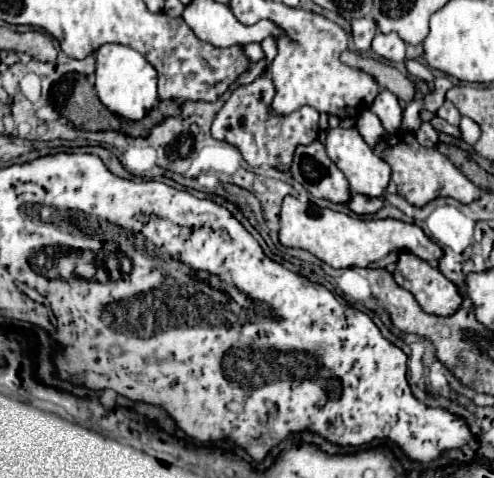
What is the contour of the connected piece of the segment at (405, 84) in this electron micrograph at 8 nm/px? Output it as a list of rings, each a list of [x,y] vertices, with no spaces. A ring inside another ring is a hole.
[[[344,51],[340,55],[340,61],[344,65],[350,65],[354,69],[362,69],[364,73],[372,75],[376,79],[376,83],[382,89],[388,89],[390,93],[394,93],[402,105],[406,105],[414,99],[414,83],[406,75],[402,75],[398,69],[384,65],[380,61],[374,61],[370,57],[362,57],[356,51]]]

